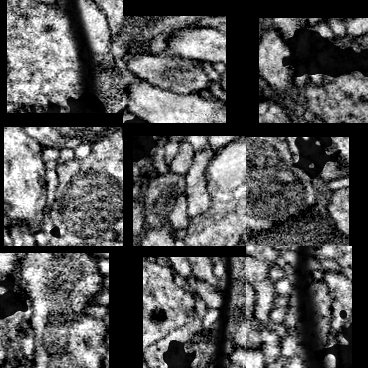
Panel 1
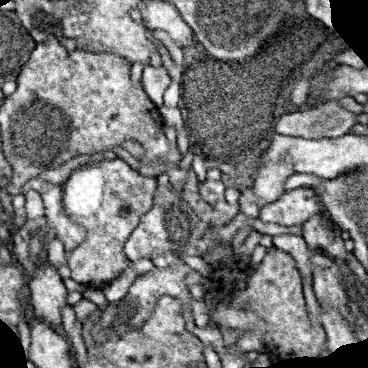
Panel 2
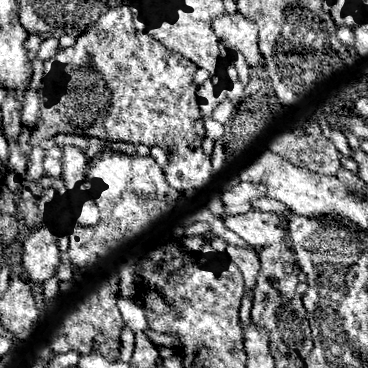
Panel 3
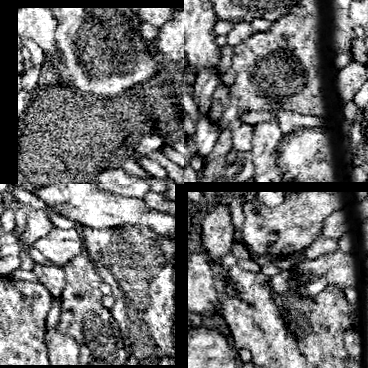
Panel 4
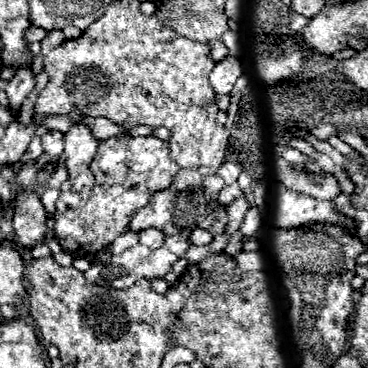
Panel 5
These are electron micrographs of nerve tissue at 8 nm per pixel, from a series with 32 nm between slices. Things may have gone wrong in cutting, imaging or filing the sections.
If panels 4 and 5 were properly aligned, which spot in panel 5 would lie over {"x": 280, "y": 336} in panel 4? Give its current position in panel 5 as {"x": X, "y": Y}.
{"x": 89, "y": 331}

